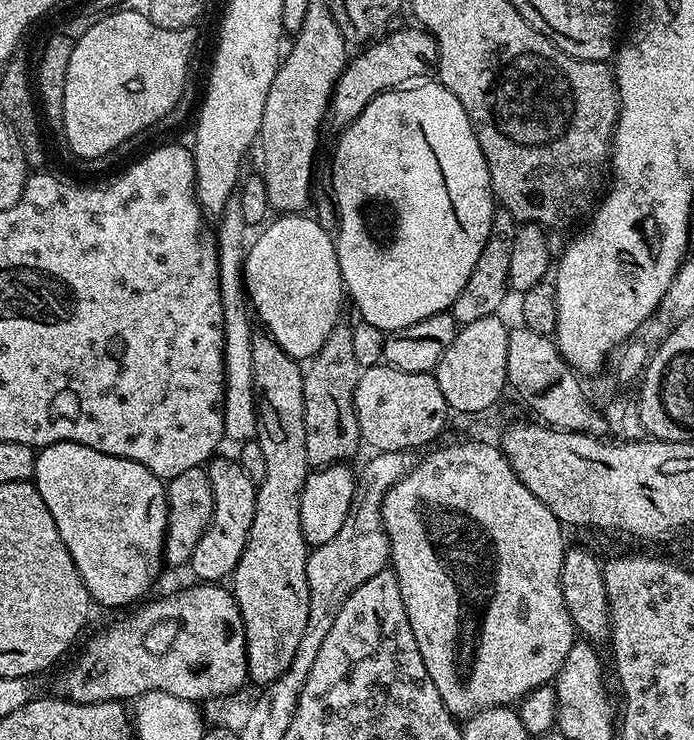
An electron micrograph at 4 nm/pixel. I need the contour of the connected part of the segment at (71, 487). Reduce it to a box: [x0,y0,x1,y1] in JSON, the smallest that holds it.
[34,442,168,608]

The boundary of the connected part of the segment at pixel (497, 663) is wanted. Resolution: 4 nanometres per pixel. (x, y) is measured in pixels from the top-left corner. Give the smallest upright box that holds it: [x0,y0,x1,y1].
[382,440,578,718]

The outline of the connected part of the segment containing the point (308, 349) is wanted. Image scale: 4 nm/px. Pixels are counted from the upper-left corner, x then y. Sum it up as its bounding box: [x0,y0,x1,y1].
[244,214,346,362]

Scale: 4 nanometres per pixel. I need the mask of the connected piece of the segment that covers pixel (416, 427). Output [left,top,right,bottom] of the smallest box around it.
[353,362,450,452]

